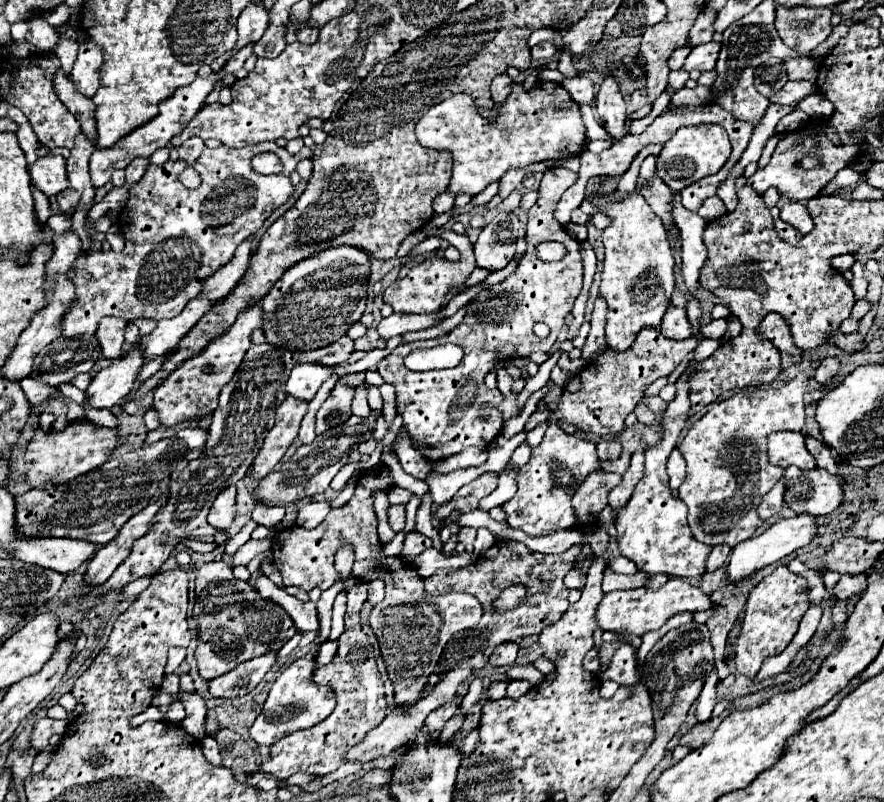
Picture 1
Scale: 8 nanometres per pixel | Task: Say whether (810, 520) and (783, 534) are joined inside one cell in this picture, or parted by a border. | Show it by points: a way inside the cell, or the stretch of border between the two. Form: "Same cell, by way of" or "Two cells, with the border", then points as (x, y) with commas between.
Same cell, by way of (786, 528)

